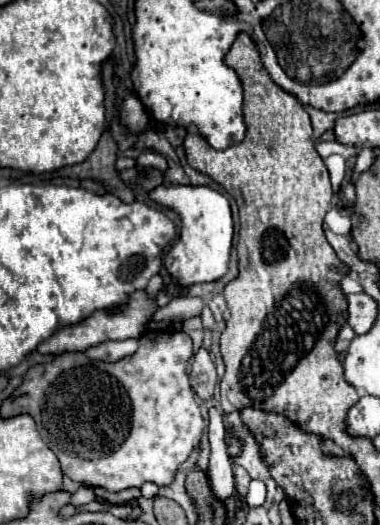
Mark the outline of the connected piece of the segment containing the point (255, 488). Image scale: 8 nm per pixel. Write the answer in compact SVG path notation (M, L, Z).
M250 480L250 488L248 488L248 496L246 496L248 506L250 506L250 508L262 506L264 500L266 500L266 486L264 486L264 482Z

